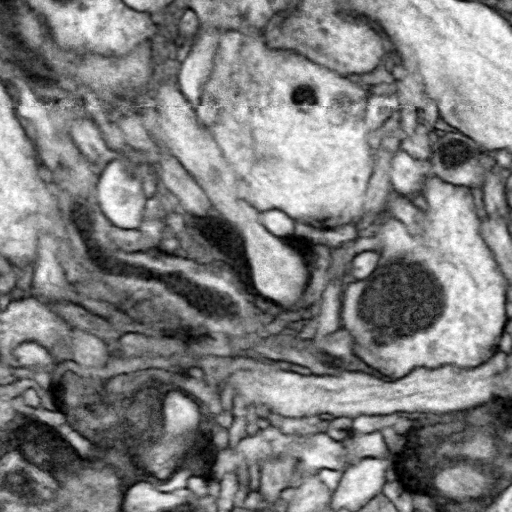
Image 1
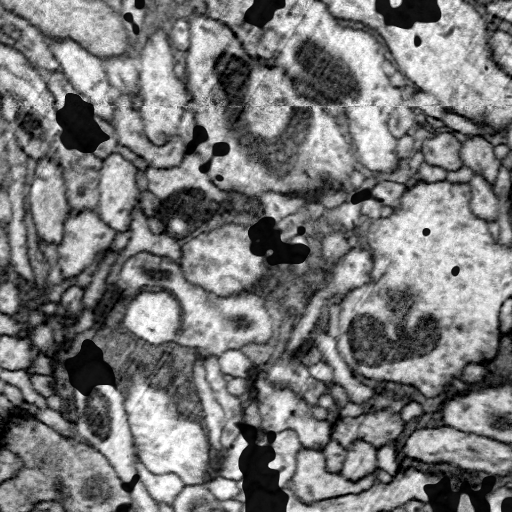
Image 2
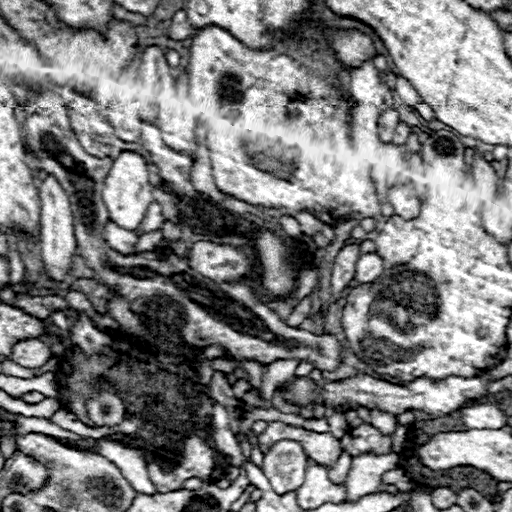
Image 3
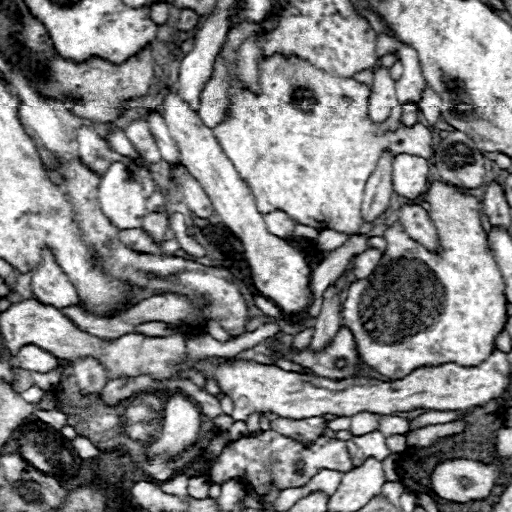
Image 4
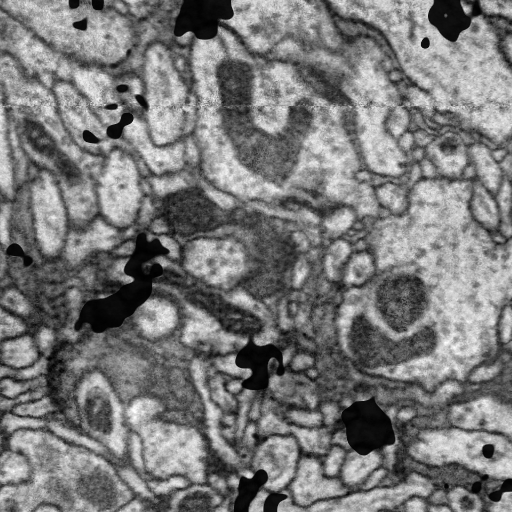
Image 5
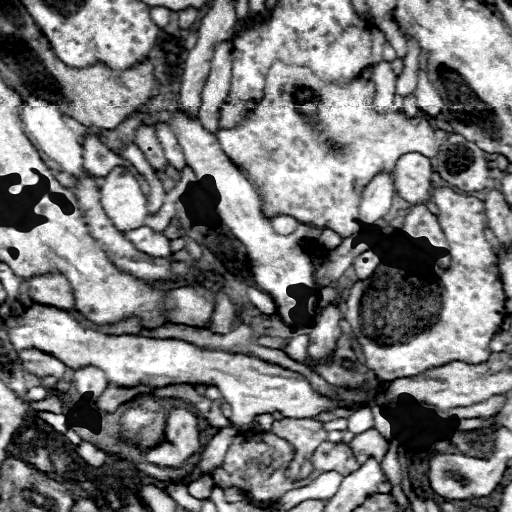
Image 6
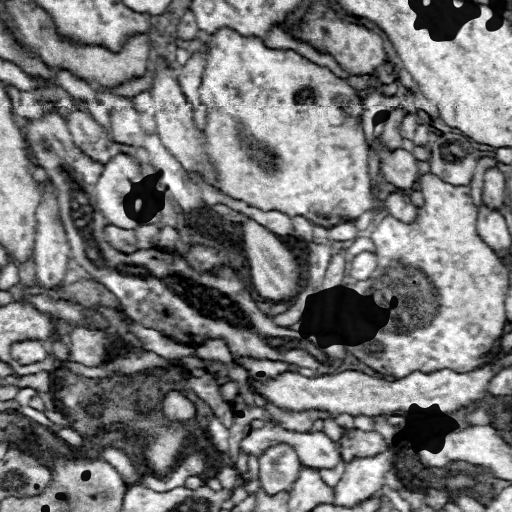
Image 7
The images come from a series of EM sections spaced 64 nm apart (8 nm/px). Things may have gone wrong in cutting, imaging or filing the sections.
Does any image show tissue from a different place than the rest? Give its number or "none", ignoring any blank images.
none

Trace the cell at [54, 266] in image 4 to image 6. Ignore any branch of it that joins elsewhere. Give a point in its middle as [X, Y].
[53, 289]

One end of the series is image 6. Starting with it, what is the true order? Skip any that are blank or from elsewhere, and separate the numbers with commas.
6, 4, 1, 7, 3, 5, 2

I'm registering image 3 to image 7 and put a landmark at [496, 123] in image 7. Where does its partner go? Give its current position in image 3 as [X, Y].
[489, 122]

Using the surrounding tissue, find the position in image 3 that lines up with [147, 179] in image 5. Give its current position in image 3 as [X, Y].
[154, 180]

